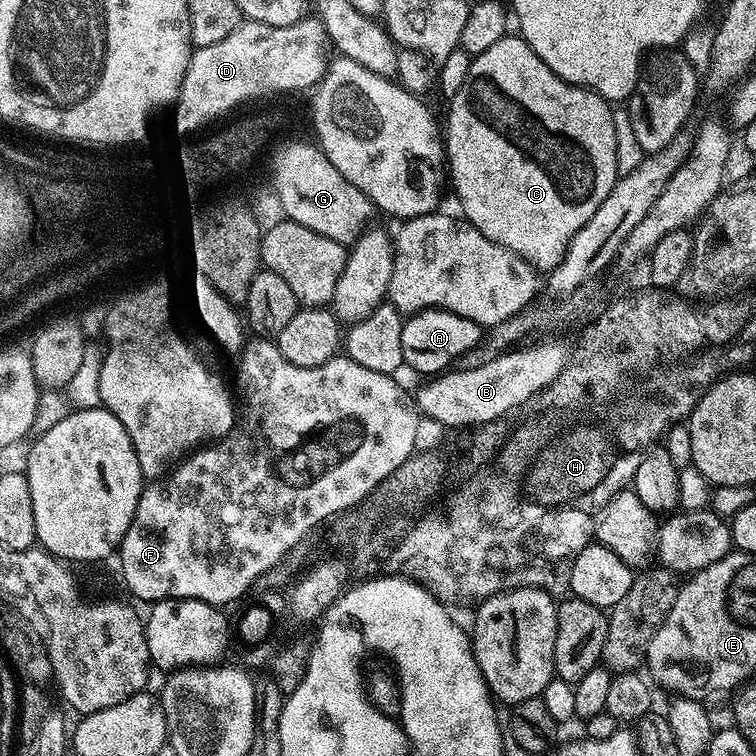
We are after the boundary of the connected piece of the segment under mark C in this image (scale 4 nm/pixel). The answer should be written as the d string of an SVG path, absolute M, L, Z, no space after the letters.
M519 34L503 36L490 50L471 57L472 65L469 70L469 77L465 85L458 90L458 94L451 97L448 108L448 128L446 124L446 162L450 167L450 178L456 182L456 192L460 198L460 208L463 219L473 224L483 236L490 238L495 244L509 248L517 256L524 257L529 264L540 270L551 270L562 262L574 234L594 218L594 210L606 202L610 190L615 186L618 179L616 170L616 135L614 134L614 108L609 101L604 100L596 92L589 88L580 88L576 84L566 82L534 50L529 46L524 37Z

